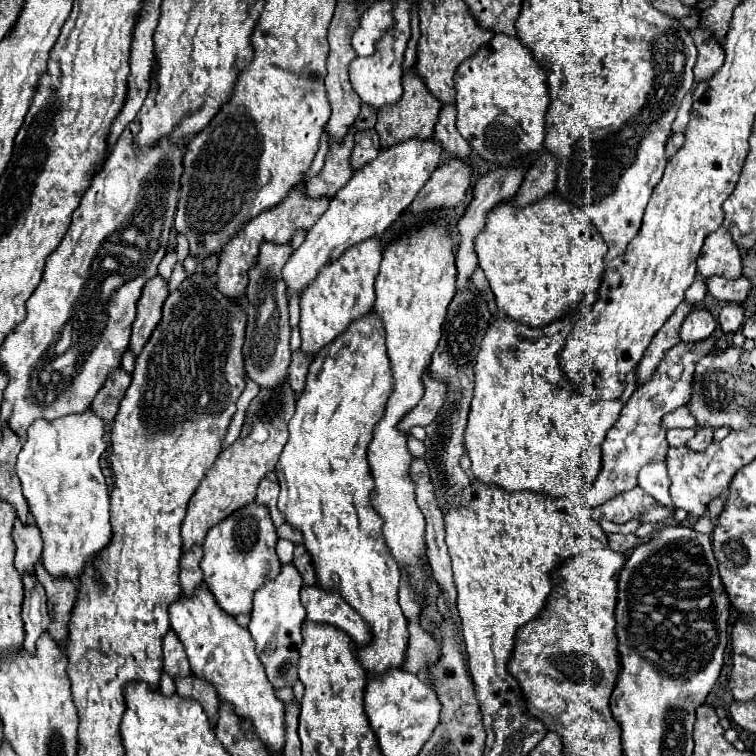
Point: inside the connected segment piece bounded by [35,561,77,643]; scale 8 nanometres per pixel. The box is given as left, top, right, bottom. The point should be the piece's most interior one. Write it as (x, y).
(61, 594)

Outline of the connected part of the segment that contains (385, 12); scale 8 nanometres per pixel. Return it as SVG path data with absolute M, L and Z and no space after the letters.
M377 1L363 17L359 29L353 33L353 49L359 57L369 57L377 51L377 41L395 27L393 3Z

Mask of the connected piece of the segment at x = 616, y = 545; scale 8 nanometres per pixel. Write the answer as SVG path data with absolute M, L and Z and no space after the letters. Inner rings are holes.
M609 533L609 547L619 551L619 553L629 553L635 549L635 545L639 545L639 537L637 535L617 535L617 533Z

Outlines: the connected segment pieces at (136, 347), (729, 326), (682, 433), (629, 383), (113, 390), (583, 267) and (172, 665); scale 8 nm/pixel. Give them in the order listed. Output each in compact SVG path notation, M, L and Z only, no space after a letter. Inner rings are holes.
M159 275L147 281L143 295L137 303L137 319L133 325L131 345L129 345L129 351L133 351L135 357L141 353L141 347L145 347L147 339L151 337L153 329L157 327L157 323L161 319L161 307L165 303L167 295L169 295L167 283Z
M725 305L719 313L719 327L725 335L739 331L743 325L743 307L741 305Z
M669 429L669 431L667 431L667 441L669 441L671 447L681 447L681 445L685 445L693 435L695 435L695 429Z
M633 370L626 376L626 388L623 392L623 395L619 399L622 405L626 404L626 402L631 397L635 389L636 389L636 375L635 370Z
M119 367L115 373L109 375L105 387L99 391L95 401L91 403L91 411L95 411L95 415L99 415L103 419L103 423L107 423L107 433L119 411L119 403L125 395L129 383L131 383L131 377Z
M547 195L545 199L521 209L507 201L489 213L483 233L475 239L475 251L481 269L489 279L491 291L495 293L495 303L501 315L529 327L545 327L553 321L579 315L583 305L591 301L591 297L597 297L605 271L607 245L591 219L583 213L583 209L557 199L557 195Z
M169 631L163 639L163 659L165 659L165 673L171 675L173 679L177 677L187 677L191 675L191 665L187 661L185 649L181 645L181 641L177 639L177 635L173 631Z

